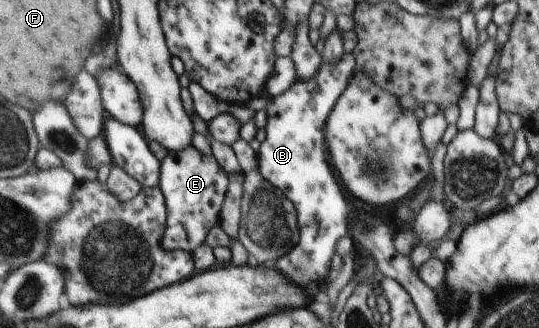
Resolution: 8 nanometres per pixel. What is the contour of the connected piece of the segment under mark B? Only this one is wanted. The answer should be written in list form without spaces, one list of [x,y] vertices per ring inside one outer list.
[[[352,52],[343,53],[342,59],[338,59],[336,63],[326,63],[322,61],[318,73],[310,79],[297,80],[288,91],[278,95],[277,97],[267,96],[250,100],[248,107],[254,109],[254,112],[264,109],[266,111],[266,140],[261,143],[260,151],[257,159],[259,160],[259,173],[272,186],[280,189],[294,203],[297,212],[297,223],[300,231],[298,246],[288,255],[284,255],[278,261],[278,267],[284,269],[284,275],[290,277],[294,283],[300,286],[306,286],[311,282],[322,283],[328,281],[331,277],[331,258],[333,257],[336,244],[348,233],[348,216],[349,208],[340,191],[340,185],[336,183],[328,159],[326,157],[327,147],[325,145],[325,137],[322,130],[325,129],[329,114],[332,112],[336,101],[348,87],[350,76],[355,72],[356,59]]]

